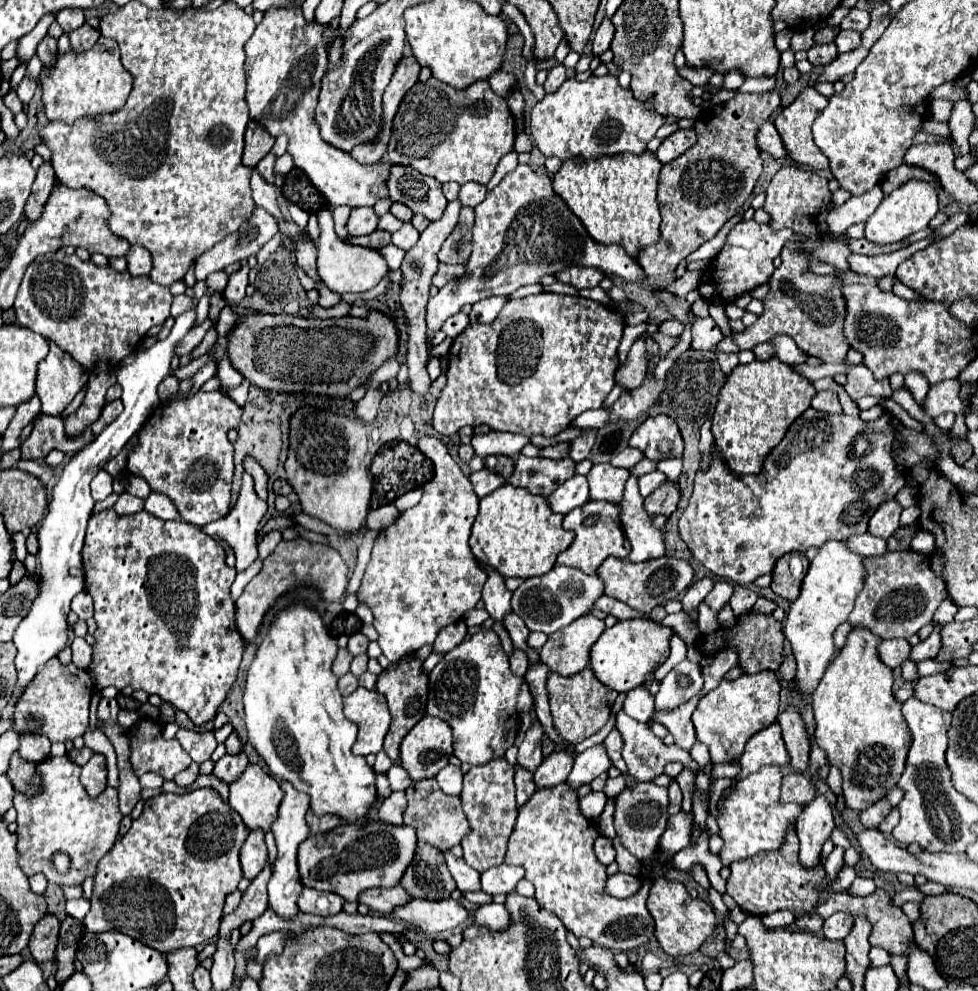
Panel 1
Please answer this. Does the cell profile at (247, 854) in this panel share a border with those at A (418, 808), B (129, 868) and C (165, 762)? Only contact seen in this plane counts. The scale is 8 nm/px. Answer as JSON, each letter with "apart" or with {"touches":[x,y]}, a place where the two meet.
{"A":"apart","B":{"touches":[239,854]},"C":"apart"}

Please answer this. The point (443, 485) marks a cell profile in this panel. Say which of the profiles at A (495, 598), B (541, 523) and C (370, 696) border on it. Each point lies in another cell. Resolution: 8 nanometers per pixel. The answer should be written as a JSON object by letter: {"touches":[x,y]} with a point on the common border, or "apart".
{"A":{"touches":[486,581]},"B":{"touches":[471,533]},"C":"apart"}

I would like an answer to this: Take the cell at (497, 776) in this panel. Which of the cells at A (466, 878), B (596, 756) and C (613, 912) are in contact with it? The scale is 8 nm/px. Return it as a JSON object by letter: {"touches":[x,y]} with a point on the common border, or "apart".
{"A":{"touches":[471,866]},"B":"apart","C":{"touches":[510,835]}}

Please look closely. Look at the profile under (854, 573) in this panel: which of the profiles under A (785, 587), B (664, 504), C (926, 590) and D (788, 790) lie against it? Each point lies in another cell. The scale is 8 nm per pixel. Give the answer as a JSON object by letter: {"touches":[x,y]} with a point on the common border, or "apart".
{"A":{"touches":[799,592]},"B":"apart","C":{"touches":[861,590]},"D":{"touches":[810,784]}}

